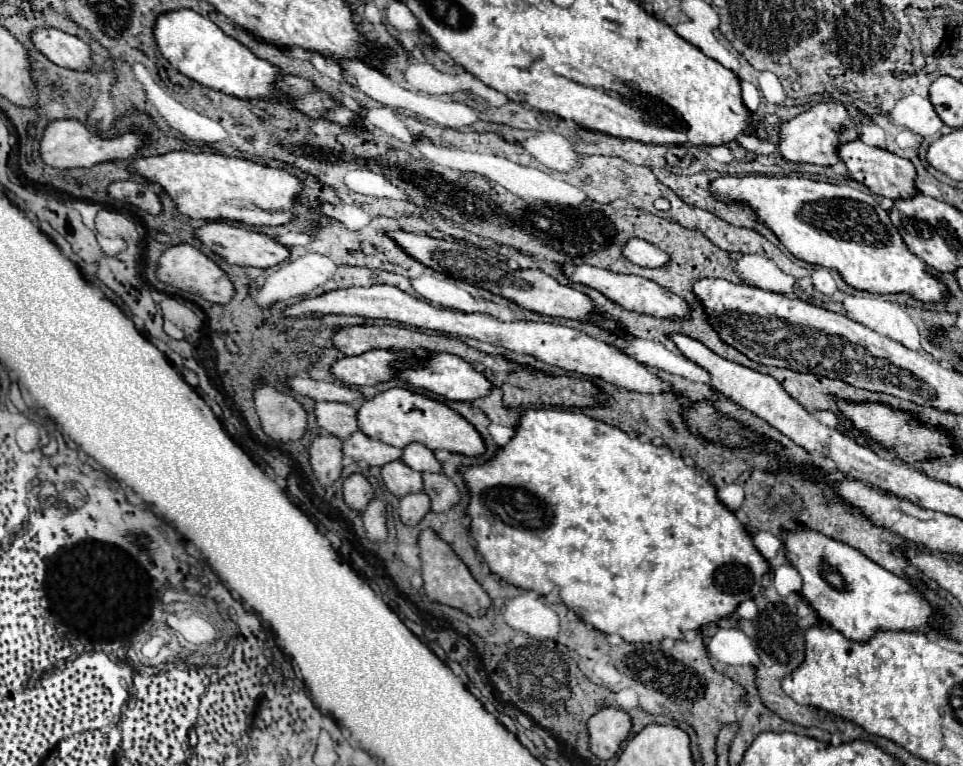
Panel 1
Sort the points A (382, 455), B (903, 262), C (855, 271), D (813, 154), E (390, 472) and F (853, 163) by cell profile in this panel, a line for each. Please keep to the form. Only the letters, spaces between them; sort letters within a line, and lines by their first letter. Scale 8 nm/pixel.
A
B C
D
E
F

